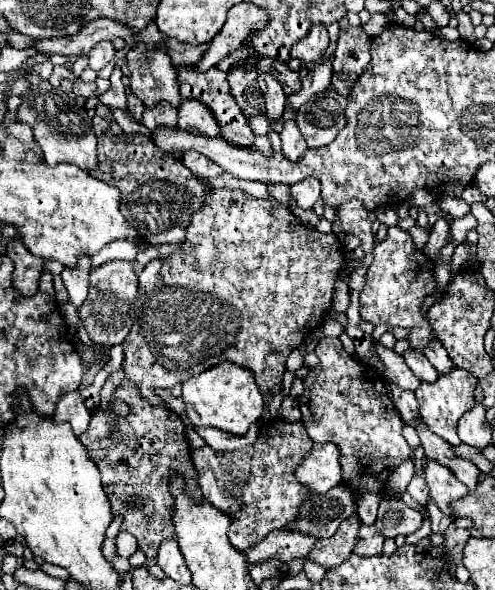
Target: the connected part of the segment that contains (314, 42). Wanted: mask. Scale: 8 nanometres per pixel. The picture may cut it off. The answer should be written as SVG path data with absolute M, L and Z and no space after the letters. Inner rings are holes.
M317 23L309 29L305 39L301 39L299 43L295 43L291 47L291 57L299 59L301 63L313 63L313 61L319 61L323 57L327 45L329 45L327 27Z

